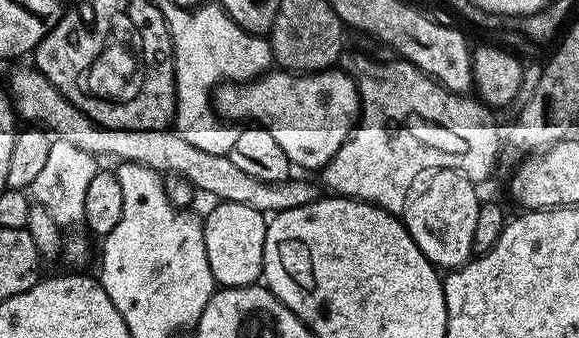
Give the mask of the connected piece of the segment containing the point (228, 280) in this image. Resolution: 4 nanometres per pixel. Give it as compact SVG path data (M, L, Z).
M218 202L210 213L205 213L202 229L204 230L204 250L208 250L208 266L212 266L215 281L223 288L239 288L259 283L264 262L264 238L266 237L267 217L252 206L240 206L240 202Z

